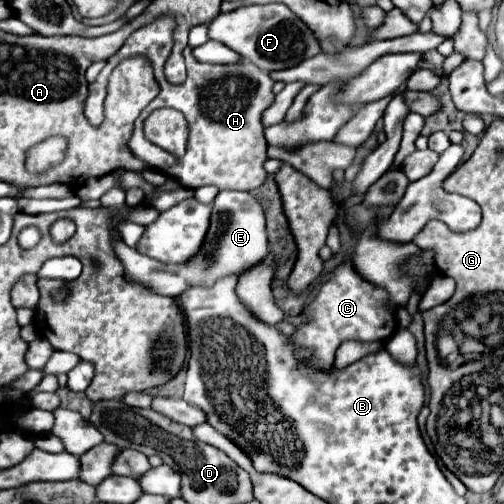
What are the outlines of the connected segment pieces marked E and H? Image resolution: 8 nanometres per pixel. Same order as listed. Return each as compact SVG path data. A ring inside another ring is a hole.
M220 192L214 200L212 208L212 222L210 230L206 234L204 246L198 252L196 258L192 258L186 264L162 264L158 260L152 260L148 256L138 254L134 248L126 246L120 234L112 236L112 246L120 262L124 264L124 276L130 282L142 284L144 288L162 294L162 296L178 296L190 284L202 284L212 286L220 276L228 274L240 274L242 270L258 264L268 254L268 236L266 236L266 222L264 222L264 210L256 198L250 196L250 192Z
M160 16L154 22L146 24L144 28L130 34L130 38L124 42L124 46L106 60L106 66L98 74L96 82L90 86L104 86L104 80L108 80L112 68L126 56L132 54L144 54L152 60L152 66L156 70L156 80L160 84L160 94L156 100L152 100L136 120L134 134L128 142L134 156L142 158L150 168L182 178L182 186L196 190L206 184L214 184L220 190L254 190L264 184L268 178L268 172L264 172L264 162L268 160L266 154L266 140L264 140L264 126L262 126L262 114L268 104L274 100L274 80L270 74L262 68L256 68L256 64L250 64L248 60L240 60L240 64L202 64L196 62L190 54L190 48L184 50L188 78L182 84L170 84L164 76L164 62L170 56L172 50L172 28L176 26L172 16ZM156 108L176 108L184 114L188 121L188 148L186 154L176 160L170 152L158 148L144 136L144 120L156 110Z

